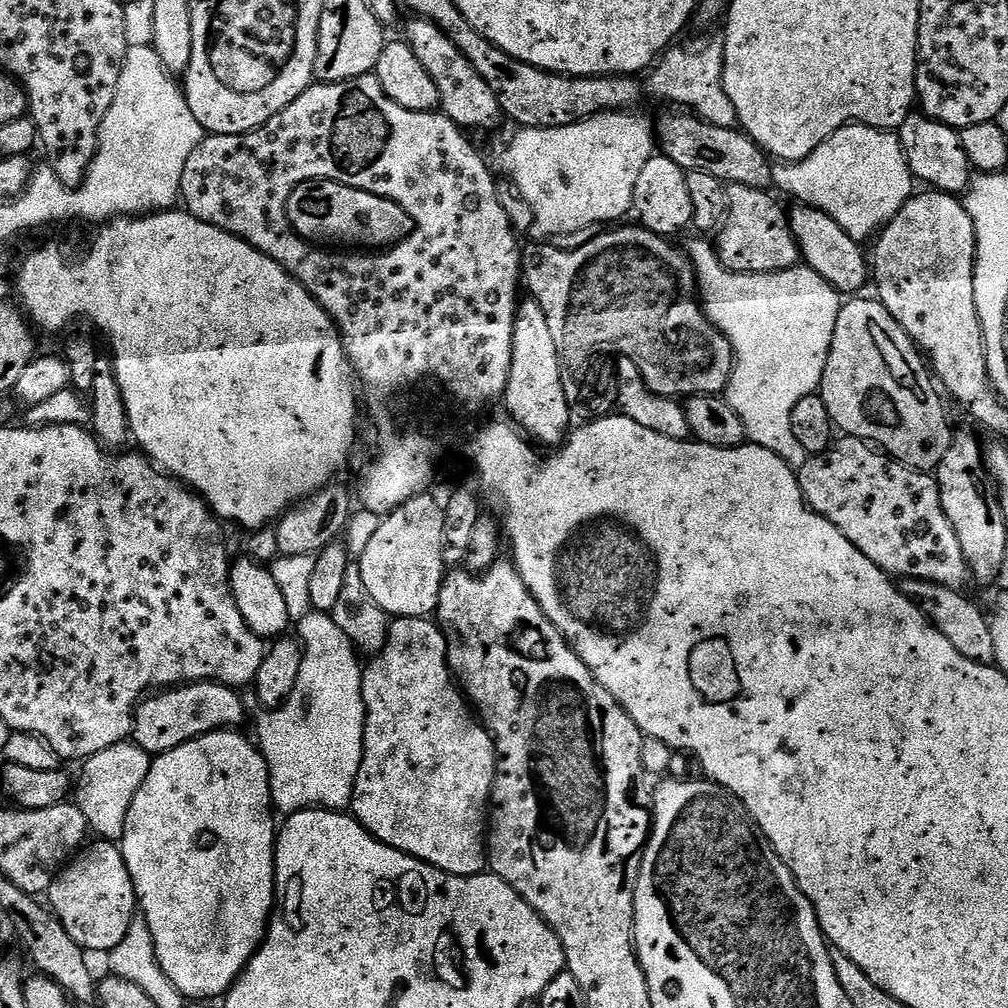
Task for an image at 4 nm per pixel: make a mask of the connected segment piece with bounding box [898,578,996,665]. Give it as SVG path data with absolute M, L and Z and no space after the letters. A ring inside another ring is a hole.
M907 578L899 581L898 587L902 595L909 600L915 600L920 611L927 616L935 628L946 638L962 658L970 658L970 662L991 665L996 659L994 650L994 634L990 627L989 617L972 600L967 600L961 591L955 588L947 588L934 582L925 580L910 580Z

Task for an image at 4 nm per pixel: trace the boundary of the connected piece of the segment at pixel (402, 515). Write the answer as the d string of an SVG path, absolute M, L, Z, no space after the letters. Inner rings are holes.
M427 492L422 495L415 496L402 506L395 509L395 511L389 513L383 517L377 524L378 528L373 532L368 542L365 544L362 554L358 557L358 563L361 568L361 576L364 581L364 588L369 595L369 598L374 601L377 606L389 617L400 619L402 617L422 617L427 619L432 615L435 615L438 602L440 601L441 586L444 584L444 577L448 565L445 562L445 507L432 496L433 493Z

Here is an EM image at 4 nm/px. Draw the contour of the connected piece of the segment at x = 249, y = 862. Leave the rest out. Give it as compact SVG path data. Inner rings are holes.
M240 730L211 732L197 740L186 742L169 752L153 759L150 774L146 776L138 794L134 794L134 802L130 802L130 814L126 814L126 830L118 847L124 855L126 866L130 870L130 878L134 882L136 899L142 918L150 926L150 934L154 938L154 950L166 978L178 986L178 990L189 1001L212 1000L223 997L236 979L244 973L252 961L252 955L258 951L268 935L268 921L272 919L276 903L276 838L278 820L272 817L274 805L272 791L268 781L268 763L264 761L264 753L255 743L252 744Z

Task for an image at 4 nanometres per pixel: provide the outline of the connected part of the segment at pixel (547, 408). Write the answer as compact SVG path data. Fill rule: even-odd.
M532 324L540 332L520 332L520 340L514 340L514 358L508 379L508 391L504 393L503 403L508 404L508 412L517 428L537 445L563 445L569 435L568 423L572 420L570 397L564 390L565 373L560 363L560 349L554 342L550 326Z

